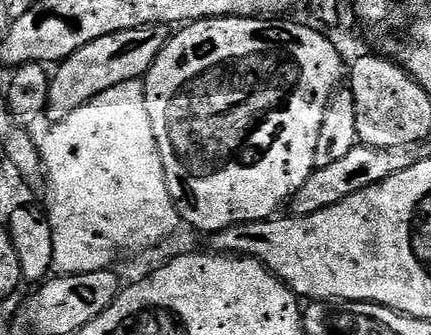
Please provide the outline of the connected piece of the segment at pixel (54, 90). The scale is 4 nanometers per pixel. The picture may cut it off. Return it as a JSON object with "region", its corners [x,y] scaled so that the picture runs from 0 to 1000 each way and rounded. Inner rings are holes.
{"region":[[[374,75],[269,93],[211,122],[211,134],[193,134],[193,146],[142,179],[114,239],[111,364],[128,370],[146,361],[158,343],[174,337],[183,313],[211,301],[230,278],[267,266],[267,254],[285,254],[306,236],[334,230],[383,140],[387,125],[383,93],[385,84]]]}

